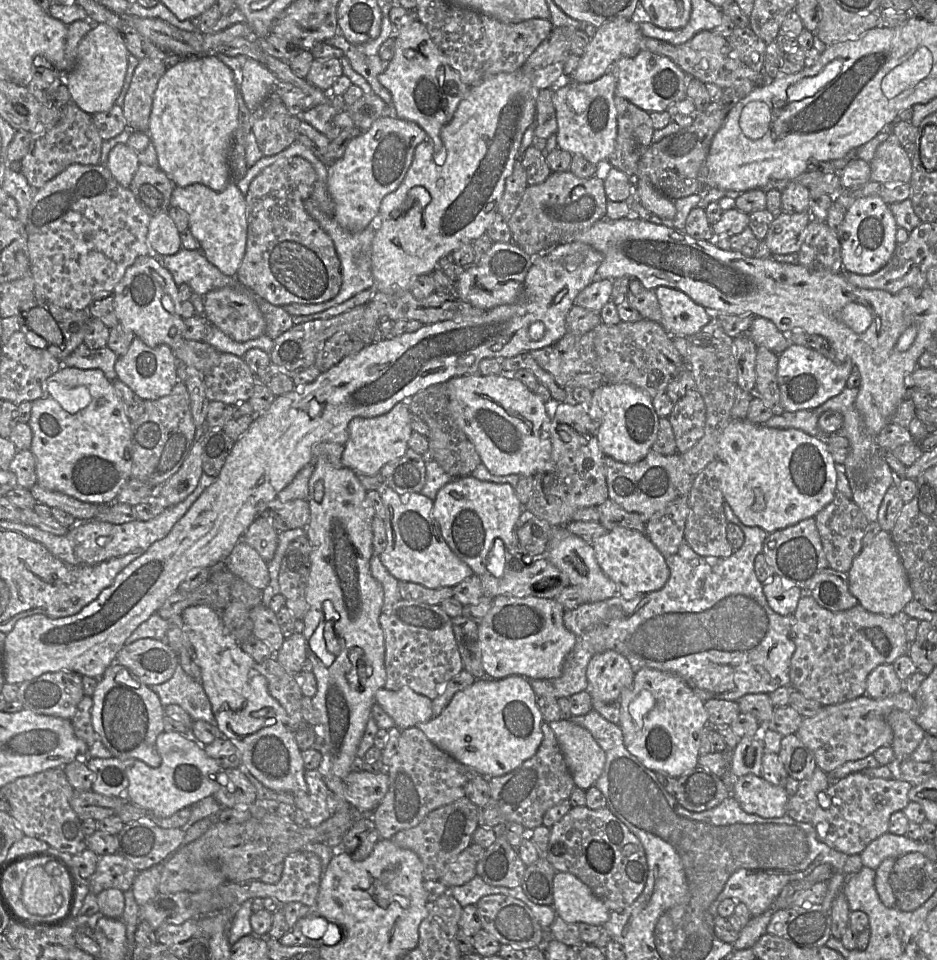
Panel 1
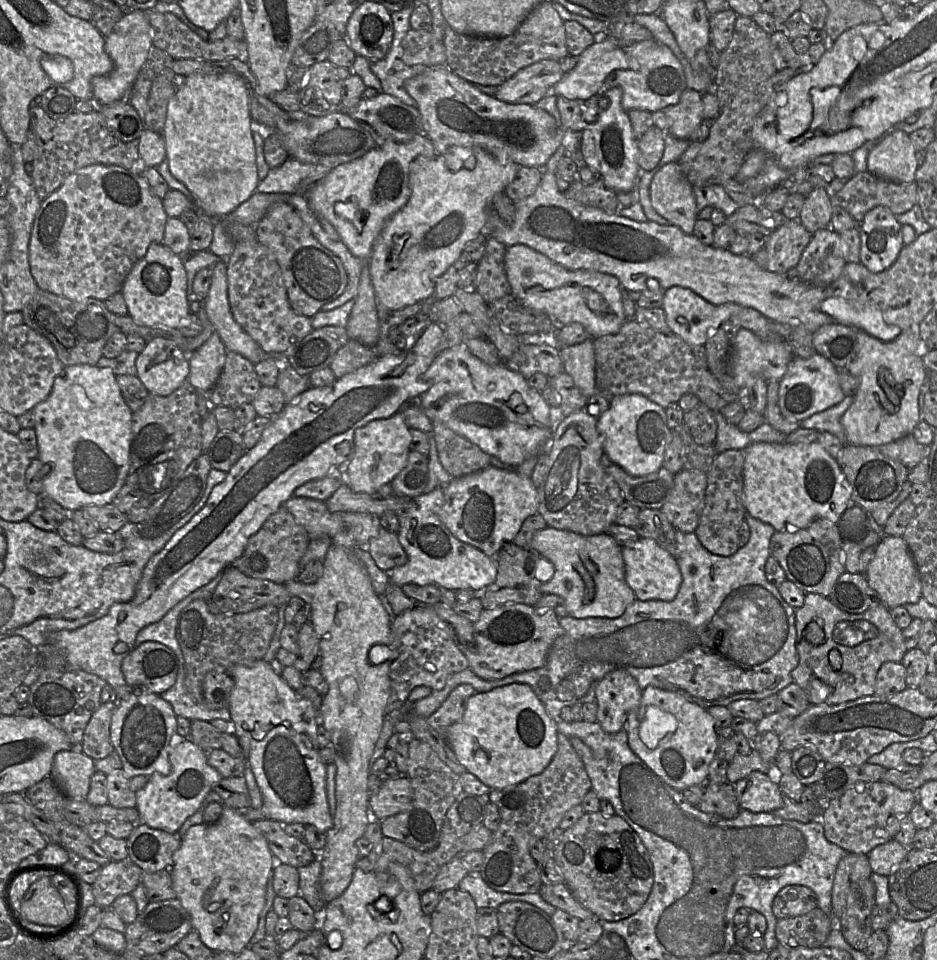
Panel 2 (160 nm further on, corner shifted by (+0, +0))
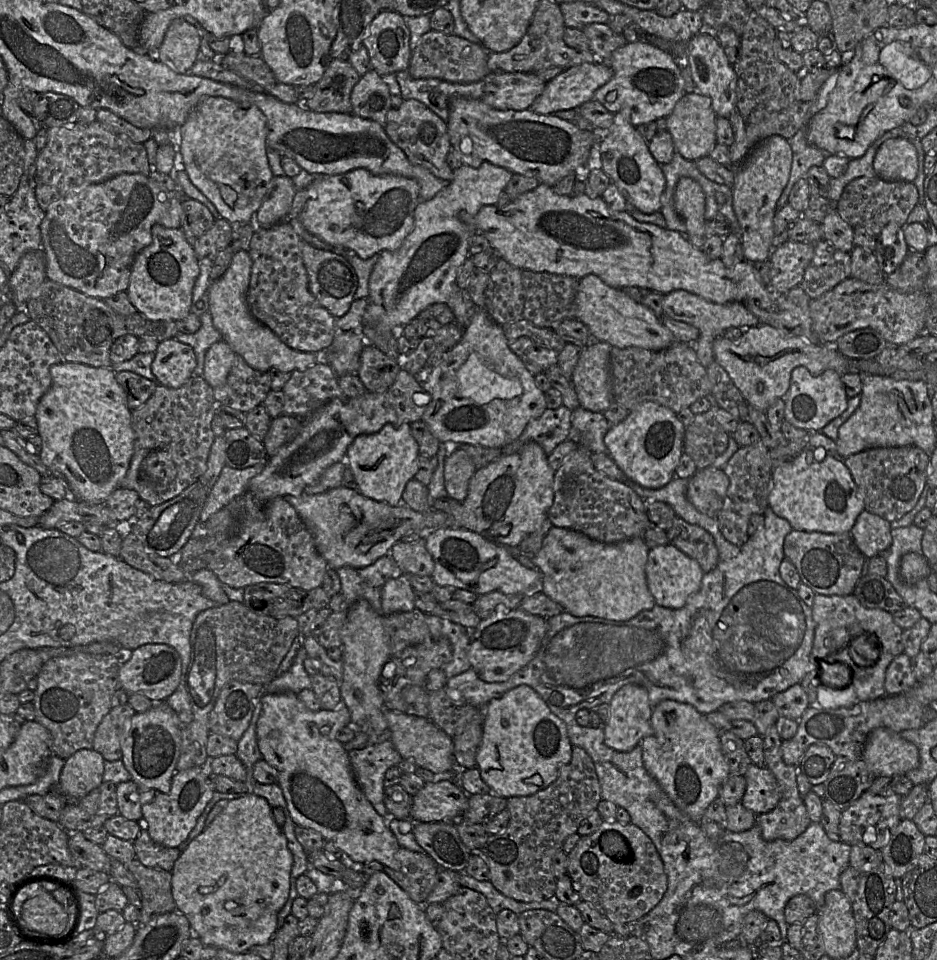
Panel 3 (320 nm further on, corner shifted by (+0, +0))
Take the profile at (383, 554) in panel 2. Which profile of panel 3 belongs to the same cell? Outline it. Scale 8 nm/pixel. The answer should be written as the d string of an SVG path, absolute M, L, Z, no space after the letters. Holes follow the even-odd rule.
M425 538L410 543L397 541L389 552L394 564L403 574L431 577L434 562L426 549Z

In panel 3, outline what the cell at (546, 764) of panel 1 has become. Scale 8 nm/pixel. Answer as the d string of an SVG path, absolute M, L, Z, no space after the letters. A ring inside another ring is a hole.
M573 746L572 756L560 771L557 779L547 788L530 796L507 798L506 809L510 813L509 825L505 832L492 835L487 842L473 854L481 855L490 870L490 882L506 897L521 902L538 902L555 895L557 878L552 870L552 858L562 849L566 838L577 832L580 824L602 800L601 788L594 763L587 752Z

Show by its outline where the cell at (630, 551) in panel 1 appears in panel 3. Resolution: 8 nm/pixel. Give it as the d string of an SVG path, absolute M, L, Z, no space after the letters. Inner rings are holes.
M672 544L649 549L645 567L648 588L659 606L679 609L698 592L701 587L703 570L695 559L690 558Z

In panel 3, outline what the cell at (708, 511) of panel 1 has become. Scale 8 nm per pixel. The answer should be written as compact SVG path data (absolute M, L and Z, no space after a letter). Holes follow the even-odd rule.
M758 440L756 443L740 447L724 467L729 478L729 487L716 519L723 536L734 545L743 545L749 539L748 525L753 514L764 514L769 507L769 494L772 490L772 464L770 450Z

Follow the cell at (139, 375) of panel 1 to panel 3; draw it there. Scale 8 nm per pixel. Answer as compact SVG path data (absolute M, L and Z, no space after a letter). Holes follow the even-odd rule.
M175 338L158 344L151 371L156 383L170 389L185 385L196 368L193 349Z

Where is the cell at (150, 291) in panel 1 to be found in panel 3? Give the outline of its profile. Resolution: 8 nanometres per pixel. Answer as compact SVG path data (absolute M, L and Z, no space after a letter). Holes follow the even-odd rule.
M152 227L152 243L135 258L127 295L137 312L150 321L177 322L190 314L192 292L199 275L198 260L180 228Z

